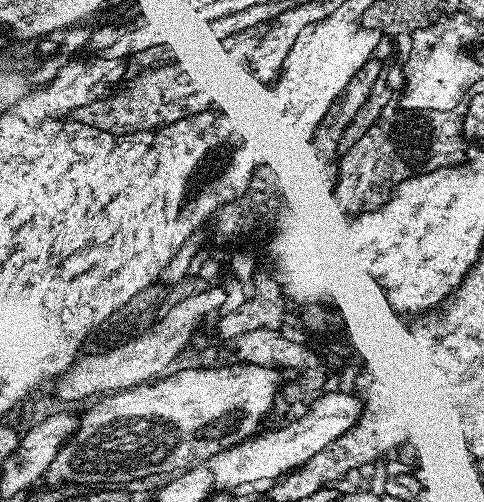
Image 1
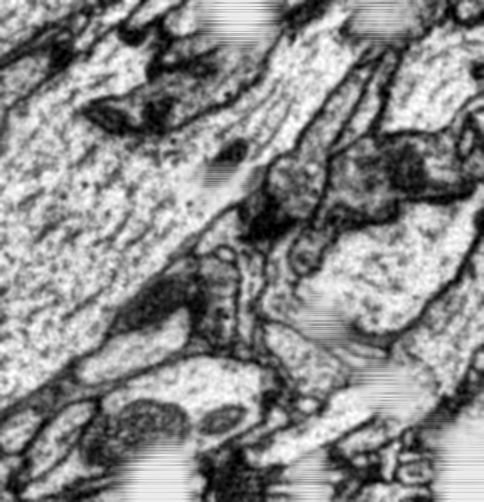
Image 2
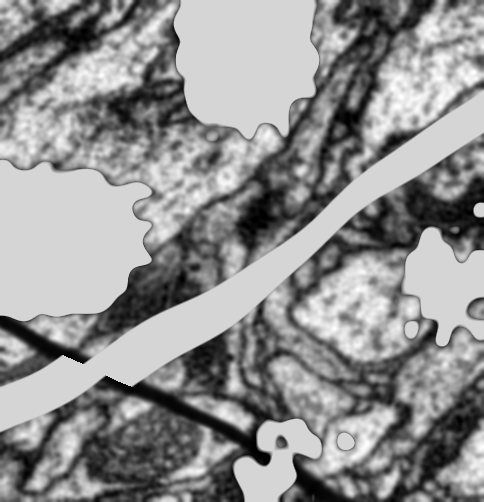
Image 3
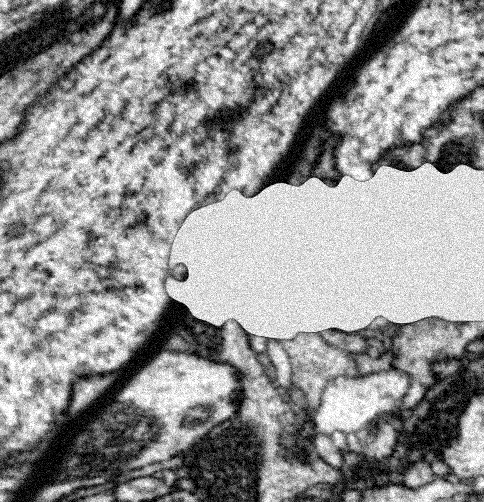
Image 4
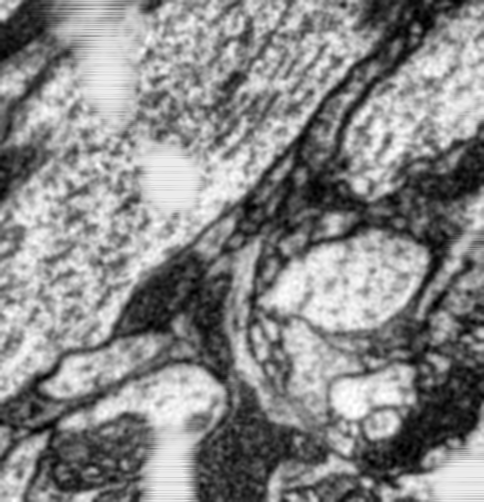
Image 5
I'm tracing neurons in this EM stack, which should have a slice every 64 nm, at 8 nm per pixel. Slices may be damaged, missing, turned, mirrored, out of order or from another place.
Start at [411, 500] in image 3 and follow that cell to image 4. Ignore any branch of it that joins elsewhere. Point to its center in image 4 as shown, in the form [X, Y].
[416, 477]

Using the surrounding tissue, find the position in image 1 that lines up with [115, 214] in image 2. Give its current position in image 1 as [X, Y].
[111, 211]

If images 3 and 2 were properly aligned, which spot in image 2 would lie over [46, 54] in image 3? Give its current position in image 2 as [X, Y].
[54, 57]

